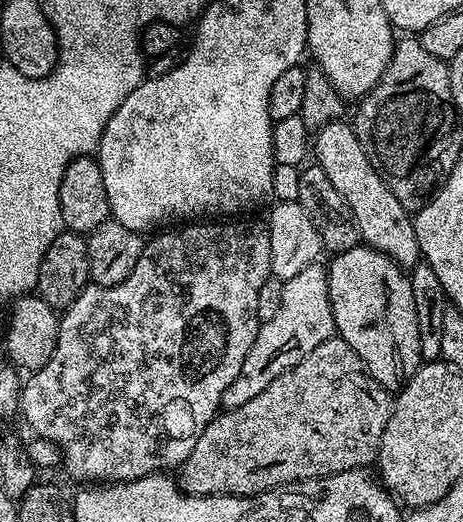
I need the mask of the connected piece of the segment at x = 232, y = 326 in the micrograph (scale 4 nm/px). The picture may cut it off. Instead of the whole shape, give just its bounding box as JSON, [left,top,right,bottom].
[18,219,272,483]

